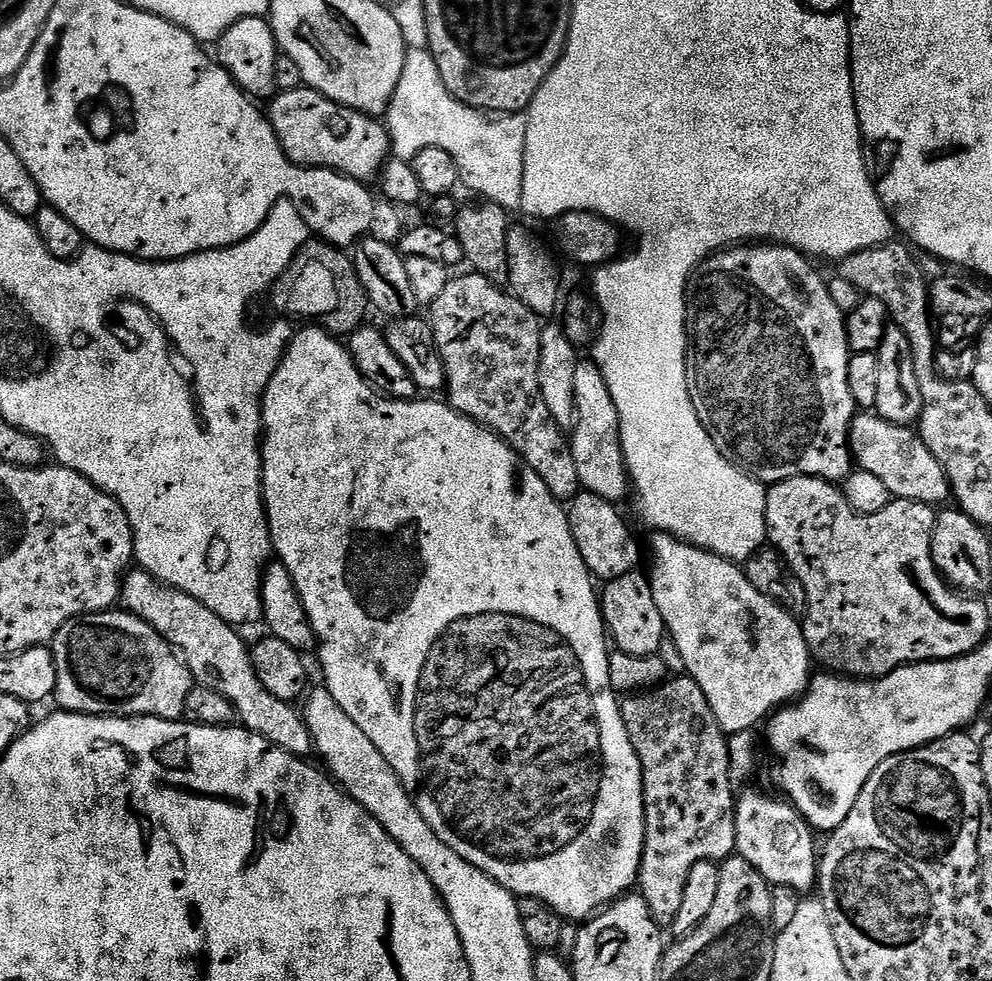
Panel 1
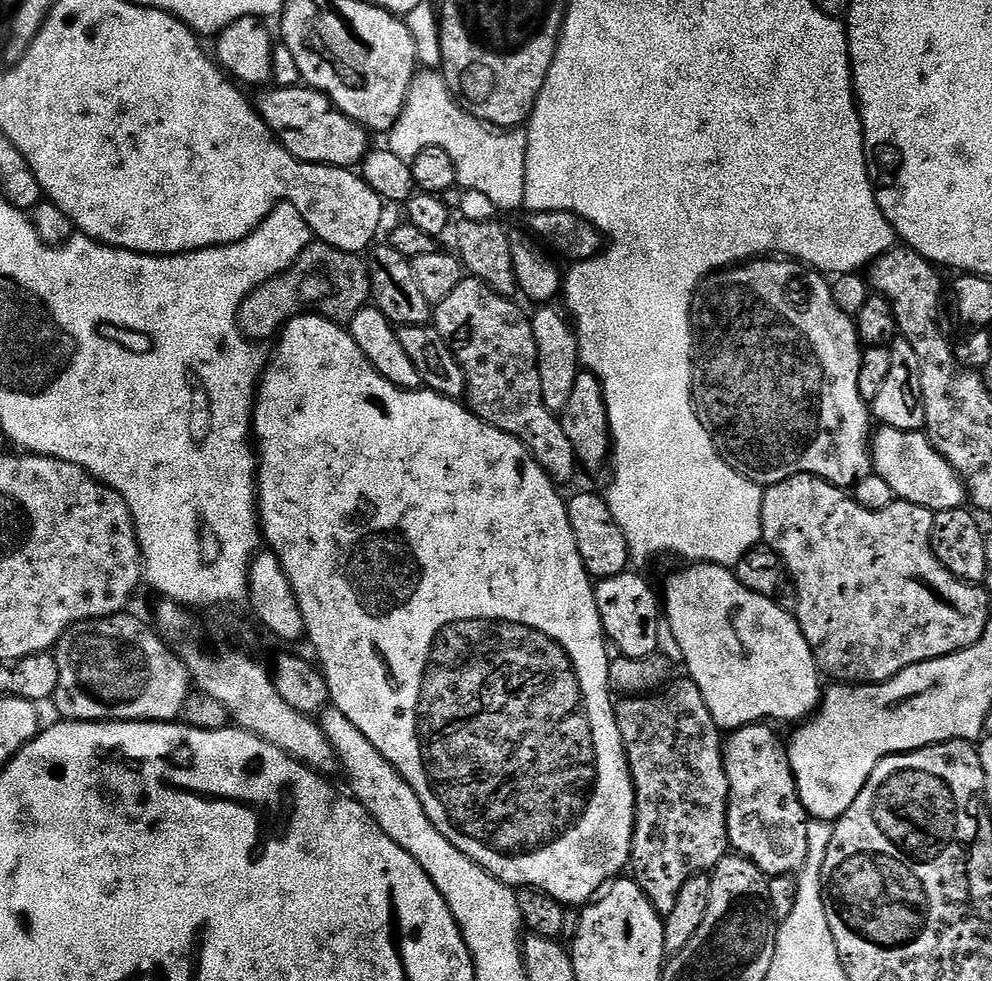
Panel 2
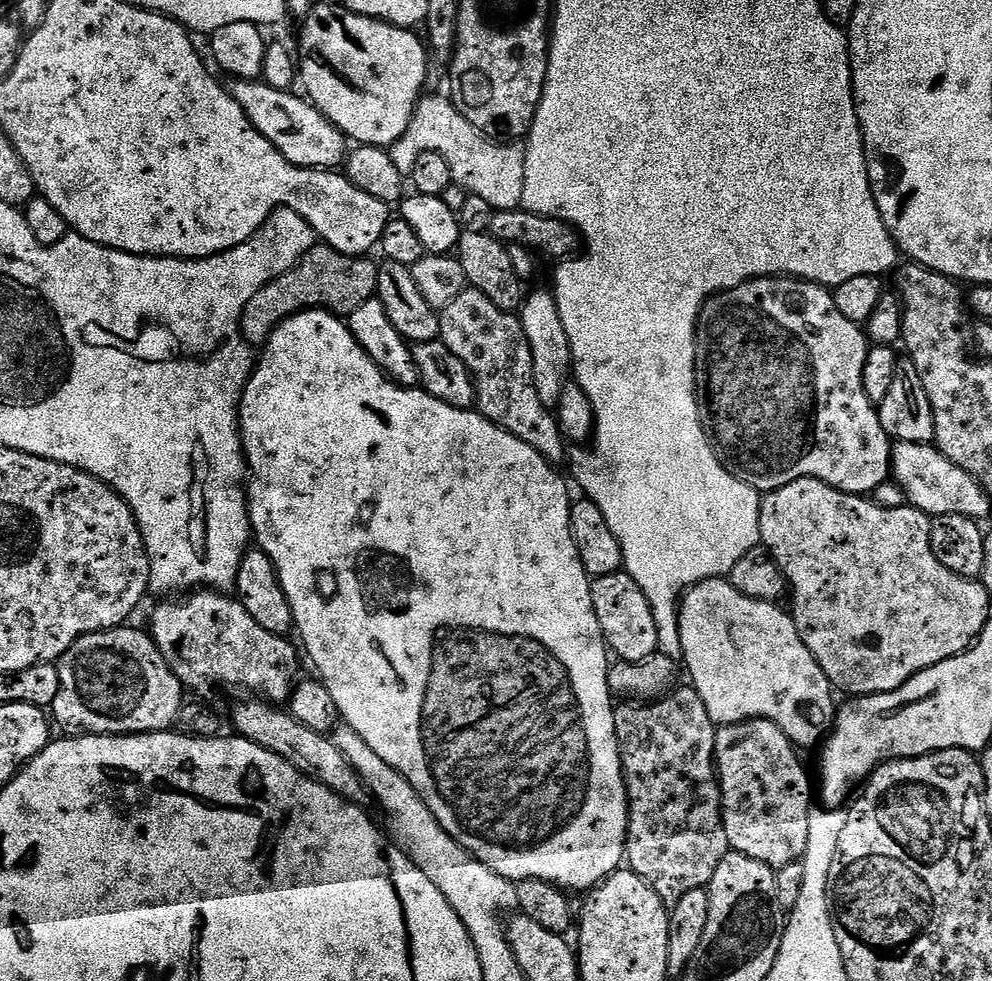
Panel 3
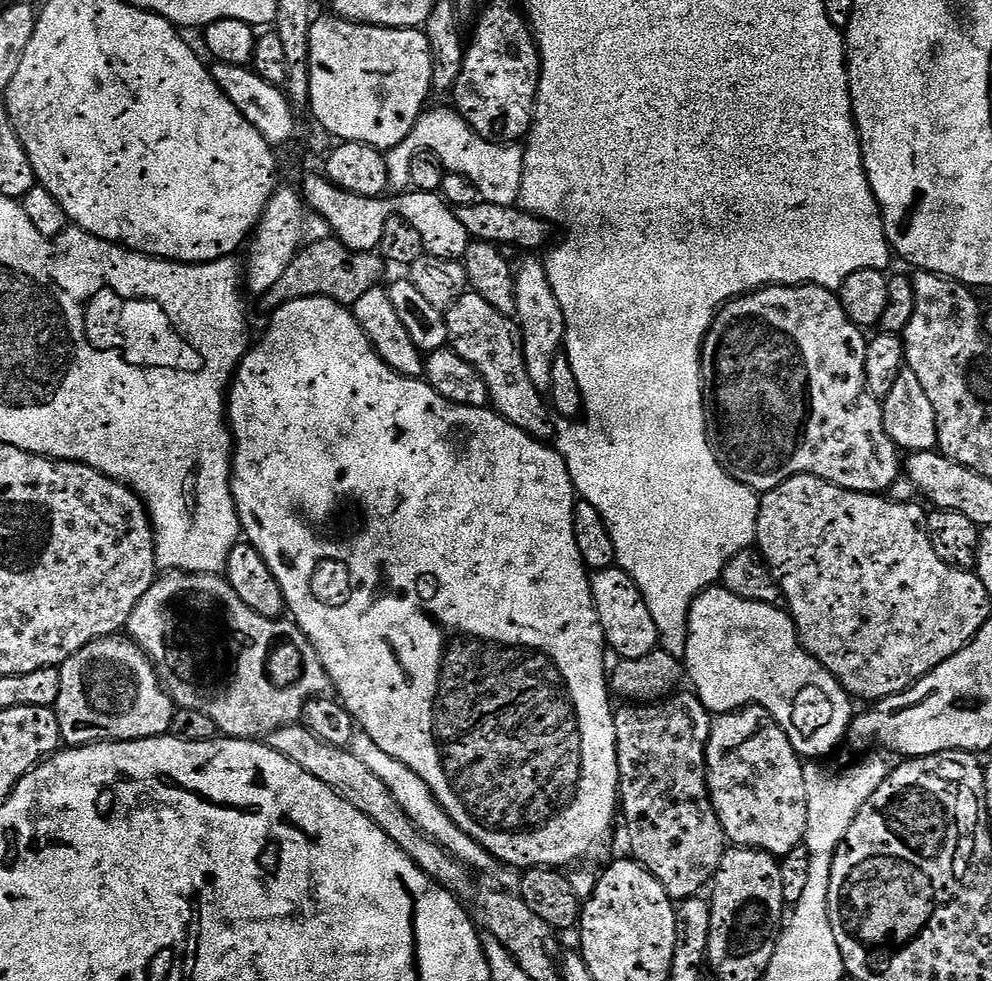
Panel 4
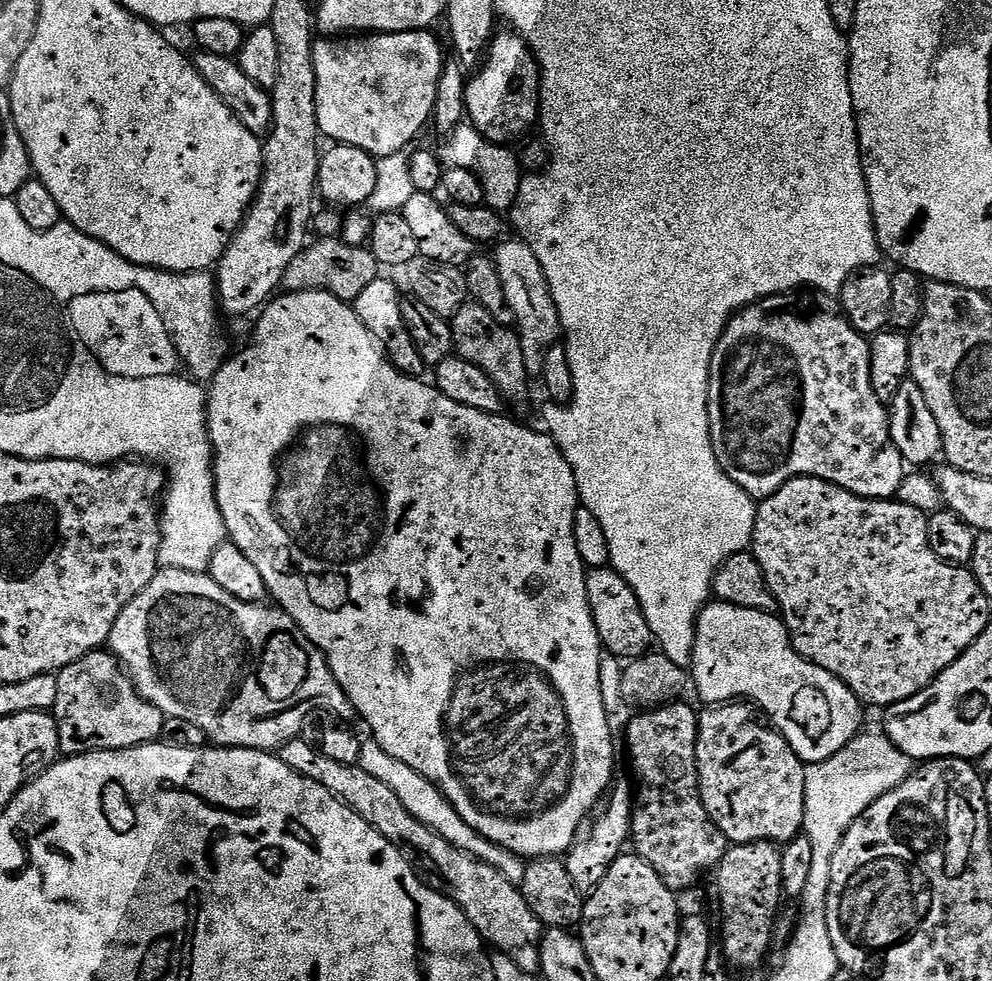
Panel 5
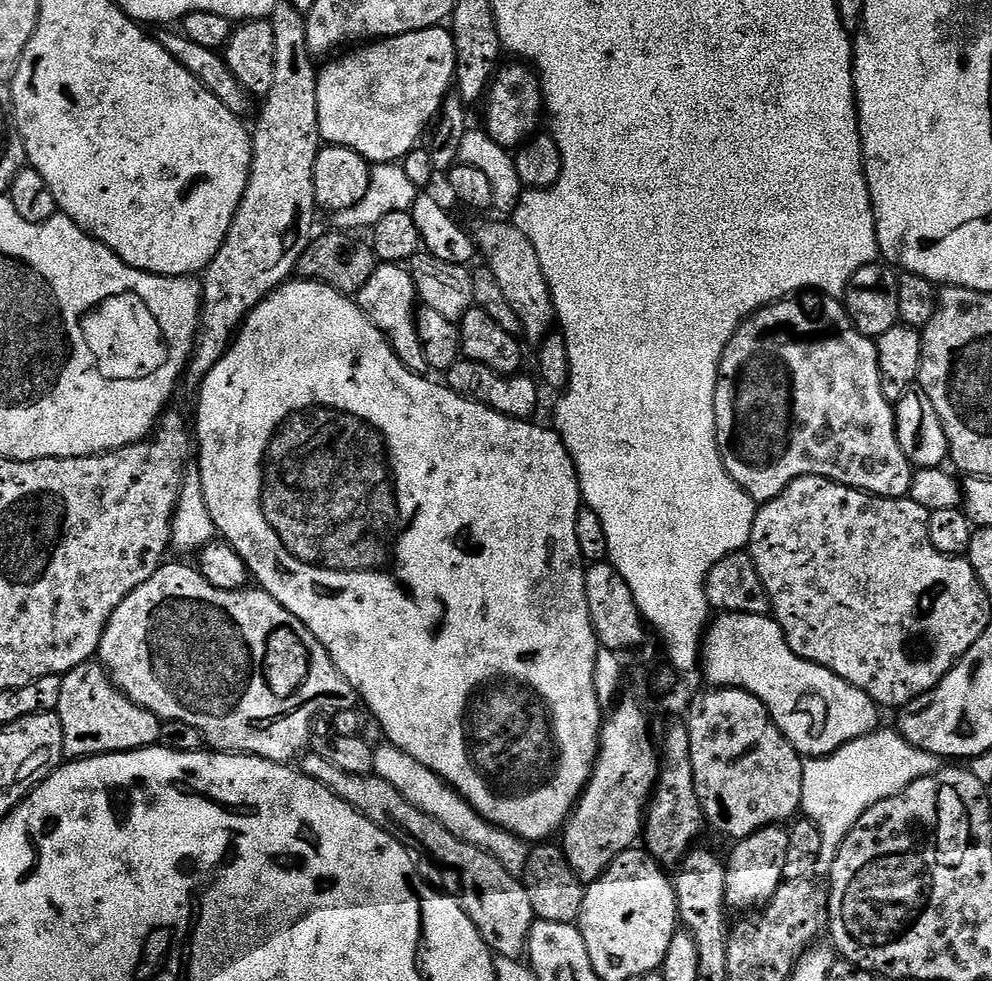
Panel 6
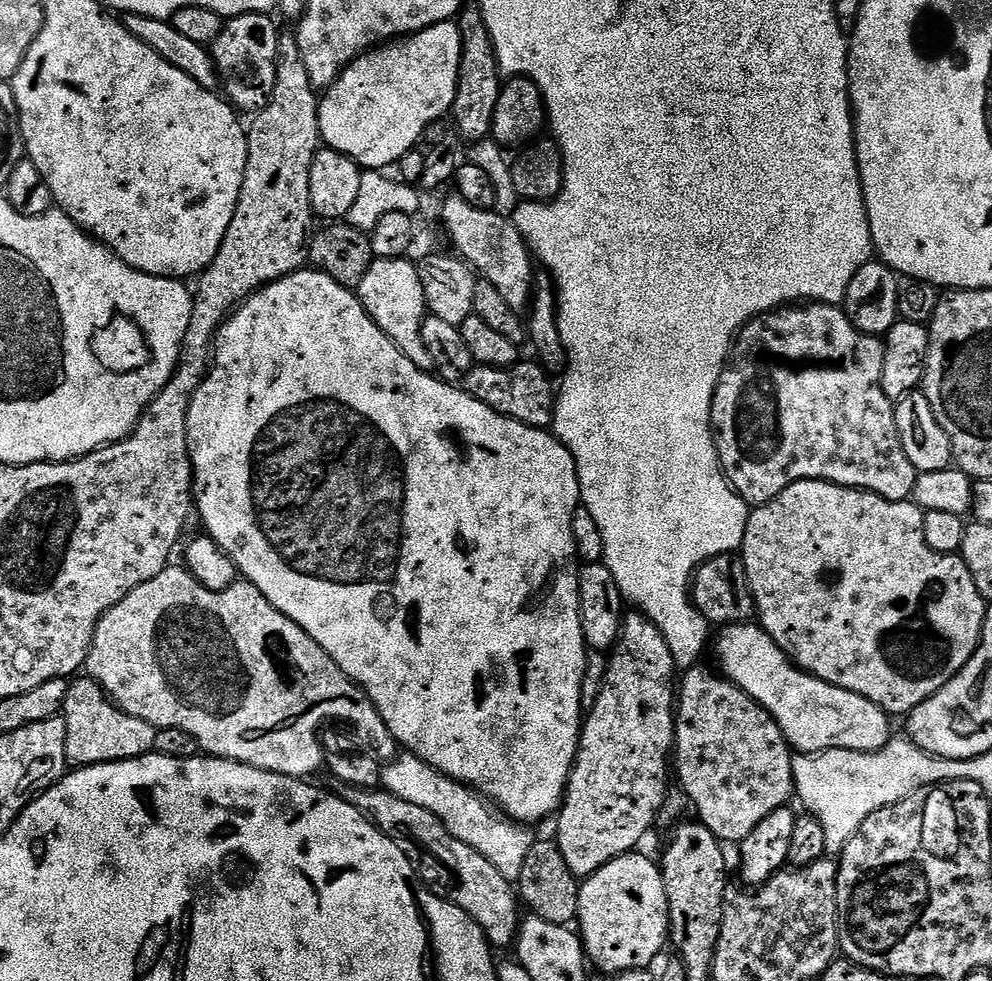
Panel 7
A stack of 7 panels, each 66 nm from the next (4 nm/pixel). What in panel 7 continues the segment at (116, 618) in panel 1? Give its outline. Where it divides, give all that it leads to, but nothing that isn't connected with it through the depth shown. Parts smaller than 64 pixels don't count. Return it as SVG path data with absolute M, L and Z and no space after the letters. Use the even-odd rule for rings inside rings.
M91 678L71 681L64 699L66 754L69 765L88 768L91 764L109 764L149 755L154 749L158 729L142 718L134 718L112 703L107 692Z

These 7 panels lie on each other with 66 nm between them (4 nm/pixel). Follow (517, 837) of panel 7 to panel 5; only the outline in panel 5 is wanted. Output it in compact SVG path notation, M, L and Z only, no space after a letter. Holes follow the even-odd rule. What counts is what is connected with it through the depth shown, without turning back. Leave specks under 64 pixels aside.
M371 738L365 739L361 743L359 767L364 768L366 774L374 774L374 778L386 782L386 786L390 786L390 790L394 790L394 794L398 794L402 806L406 806L406 810L410 810L410 814L414 814L414 818L418 818L418 822L422 822L433 828L438 834L442 834L442 838L446 838L446 842L450 842L450 846L458 846L458 850L486 862L486 866L494 866L494 870L498 870L502 874L502 878L506 878L510 883L519 886L522 882L522 878L526 874L525 857L516 856L510 850L482 838L482 834L478 834L478 830L466 826L466 822L462 822L462 814L458 814L458 810L454 810L454 806L450 806L450 802L442 795L440 788L434 786L434 782L430 782L430 778L426 778L422 774L418 774L418 770L406 766L406 762L402 762L398 758L390 758L390 754L386 754L386 750L382 750L382 746L378 746L378 742Z

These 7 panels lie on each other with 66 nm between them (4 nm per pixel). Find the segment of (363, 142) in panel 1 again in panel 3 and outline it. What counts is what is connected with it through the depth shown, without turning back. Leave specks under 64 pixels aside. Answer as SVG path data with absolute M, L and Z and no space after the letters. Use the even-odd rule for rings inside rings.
M233 79L230 84L232 96L242 106L246 118L284 157L299 168L322 168L336 170L343 165L350 144L343 132L334 126L303 95L295 96L295 91L274 90L274 86L260 80Z

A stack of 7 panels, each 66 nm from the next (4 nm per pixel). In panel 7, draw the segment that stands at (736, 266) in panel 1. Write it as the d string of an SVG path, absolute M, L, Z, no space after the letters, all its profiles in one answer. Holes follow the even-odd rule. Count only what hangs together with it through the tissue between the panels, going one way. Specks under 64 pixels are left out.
M812 302L807 306L785 306L756 317L743 328L728 363L724 365L724 372L720 376L712 399L712 430L716 437L720 466L724 469L729 484L740 493L745 504L749 506L769 504L774 497L782 494L782 490L786 490L799 480L828 480L844 488L860 488L864 492L873 492L887 500L908 500L911 497L918 473L910 458L906 458L904 439L900 436L900 427L896 424L896 408L893 401L886 398L880 385L883 361L883 343L877 337L859 332L850 322L843 307L834 304Z

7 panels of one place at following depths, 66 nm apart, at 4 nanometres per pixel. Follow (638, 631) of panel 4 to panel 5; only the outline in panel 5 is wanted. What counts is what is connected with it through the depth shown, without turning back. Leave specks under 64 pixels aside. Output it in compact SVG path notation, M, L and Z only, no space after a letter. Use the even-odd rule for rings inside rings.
M611 568L587 569L586 594L590 602L590 610L594 618L594 626L600 635L600 642L605 653L617 656L620 662L637 660L639 656L648 655L653 647L650 622L646 622L646 614L642 614L642 606L638 602L638 594L630 590L630 582L622 578Z

